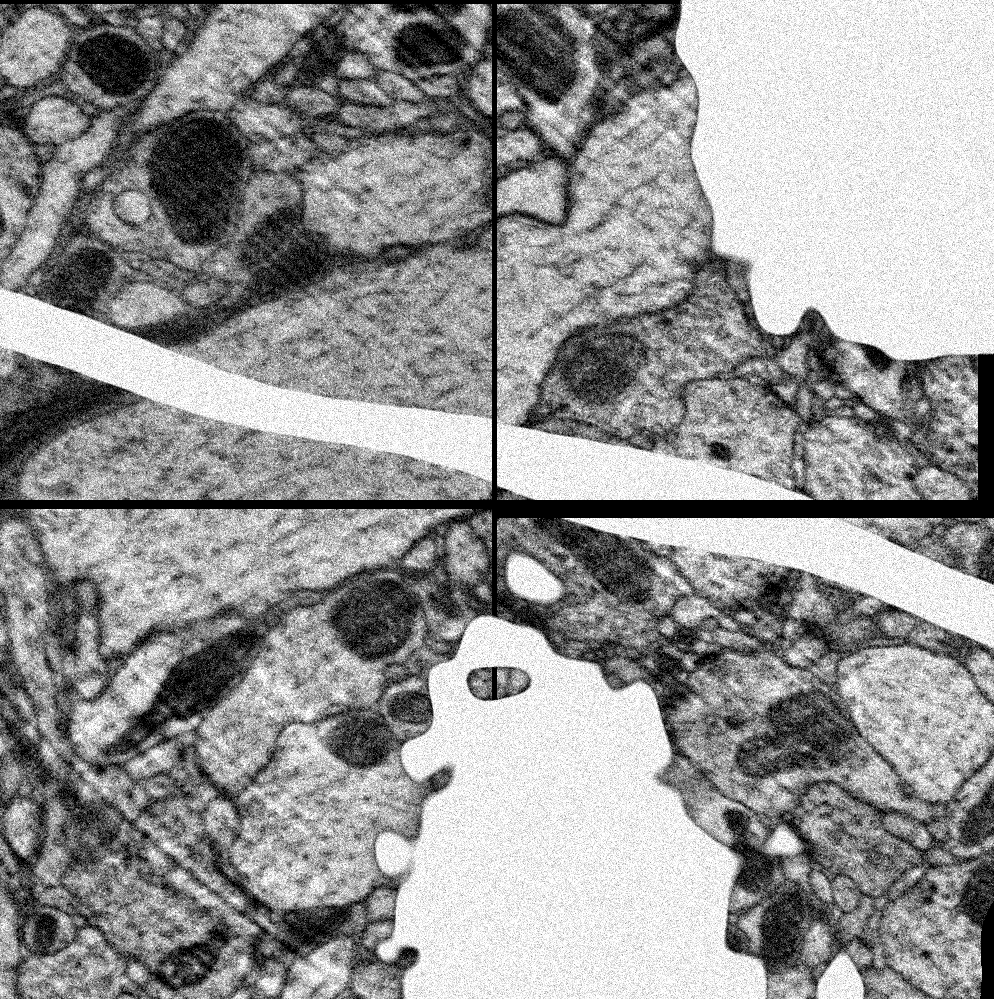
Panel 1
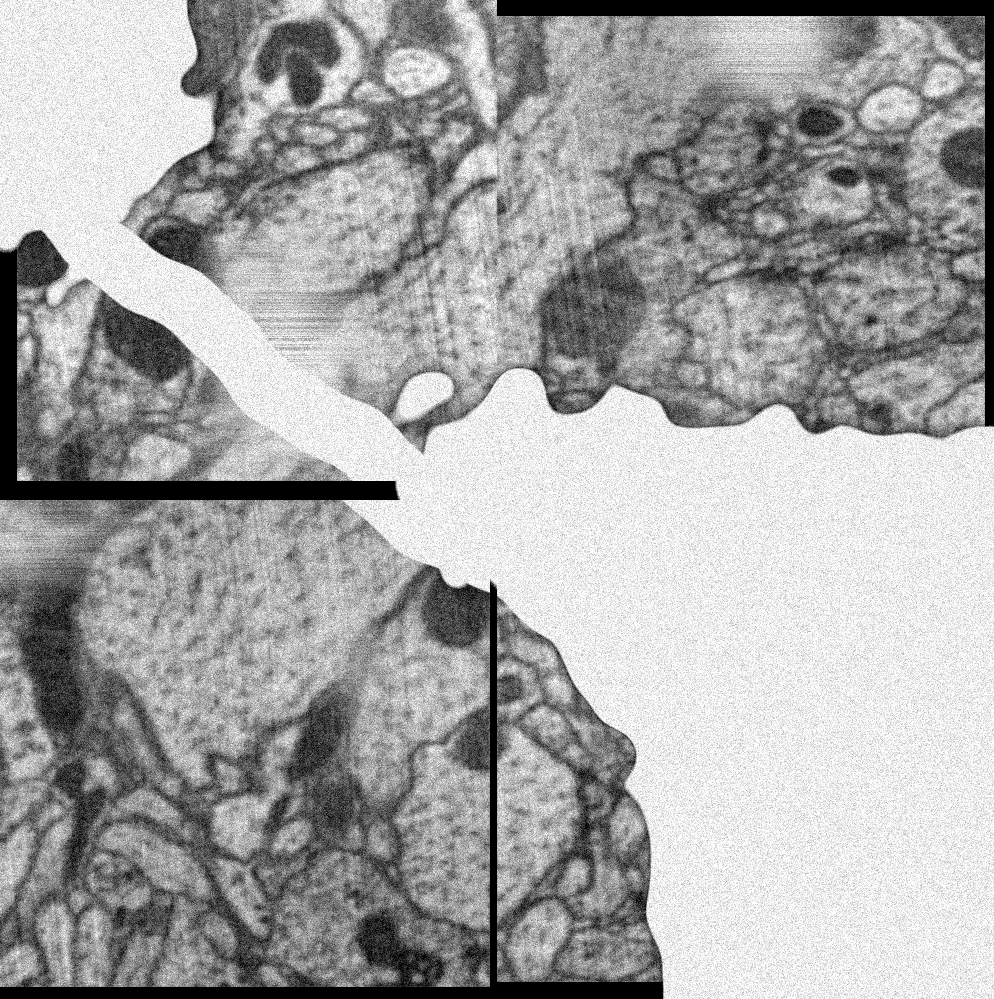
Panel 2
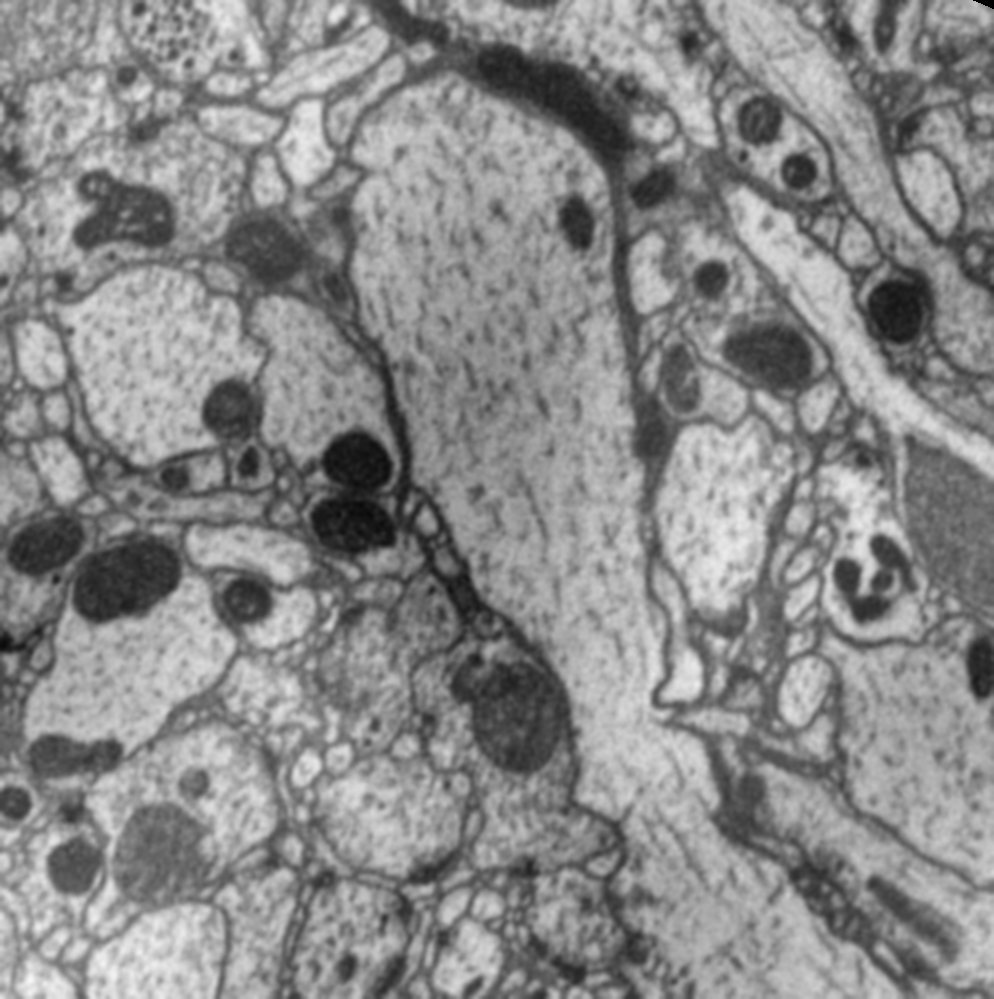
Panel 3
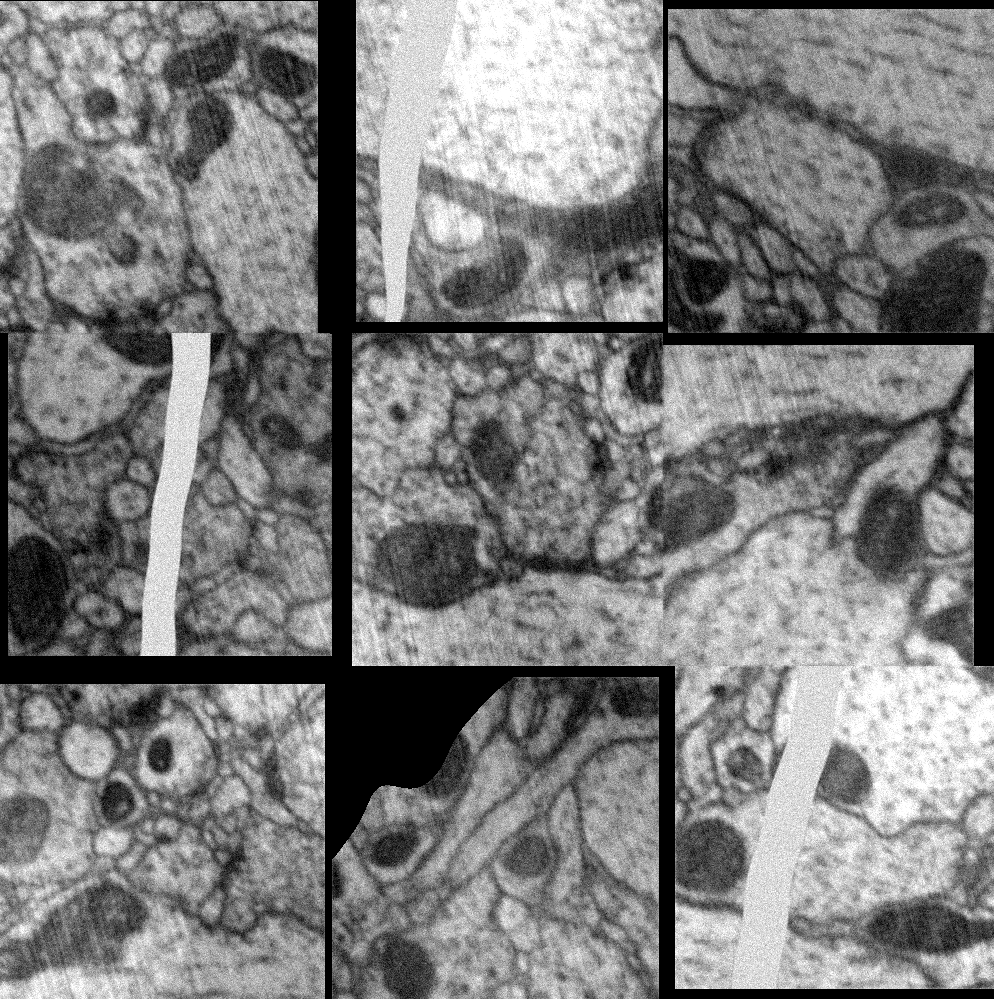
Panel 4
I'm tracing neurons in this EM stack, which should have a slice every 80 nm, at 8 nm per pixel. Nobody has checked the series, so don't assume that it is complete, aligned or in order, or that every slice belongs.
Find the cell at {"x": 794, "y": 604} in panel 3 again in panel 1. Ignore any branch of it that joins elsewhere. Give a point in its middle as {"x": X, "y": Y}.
{"x": 399, "y": 88}

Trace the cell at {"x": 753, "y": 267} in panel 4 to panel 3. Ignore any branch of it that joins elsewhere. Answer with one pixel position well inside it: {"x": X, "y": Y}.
{"x": 802, "y": 563}

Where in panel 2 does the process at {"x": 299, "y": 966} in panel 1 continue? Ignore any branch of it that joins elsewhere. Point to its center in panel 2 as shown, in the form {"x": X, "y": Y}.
{"x": 537, "y": 936}

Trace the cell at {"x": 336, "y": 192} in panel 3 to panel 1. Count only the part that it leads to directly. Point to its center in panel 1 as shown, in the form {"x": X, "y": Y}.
{"x": 89, "y": 677}

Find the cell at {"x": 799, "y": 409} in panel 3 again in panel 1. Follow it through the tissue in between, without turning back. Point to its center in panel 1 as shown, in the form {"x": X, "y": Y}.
{"x": 256, "y": 122}

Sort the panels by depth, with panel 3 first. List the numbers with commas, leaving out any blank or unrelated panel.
3, 2, 4, 1

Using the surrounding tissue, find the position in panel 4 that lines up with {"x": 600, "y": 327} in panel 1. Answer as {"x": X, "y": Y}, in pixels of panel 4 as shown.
{"x": 404, "y": 588}

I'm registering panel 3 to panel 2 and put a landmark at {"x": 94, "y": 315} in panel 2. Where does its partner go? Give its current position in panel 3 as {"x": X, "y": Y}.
{"x": 814, "y": 319}

